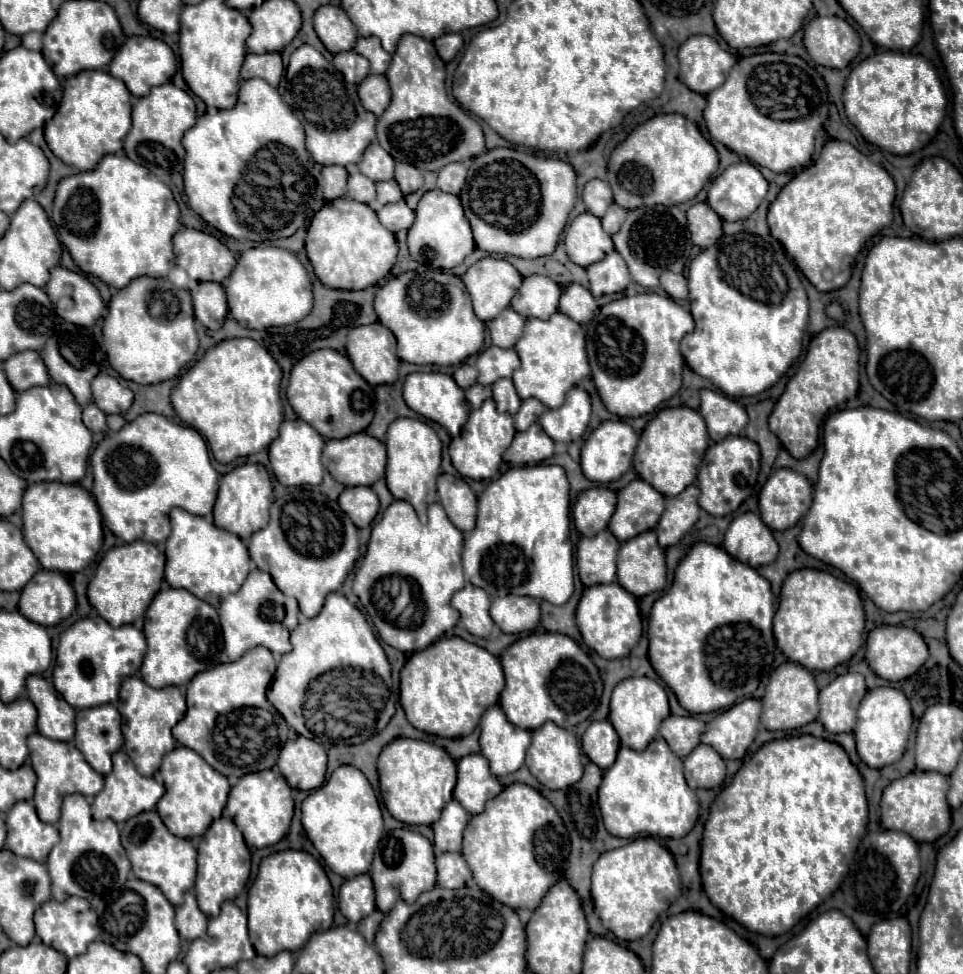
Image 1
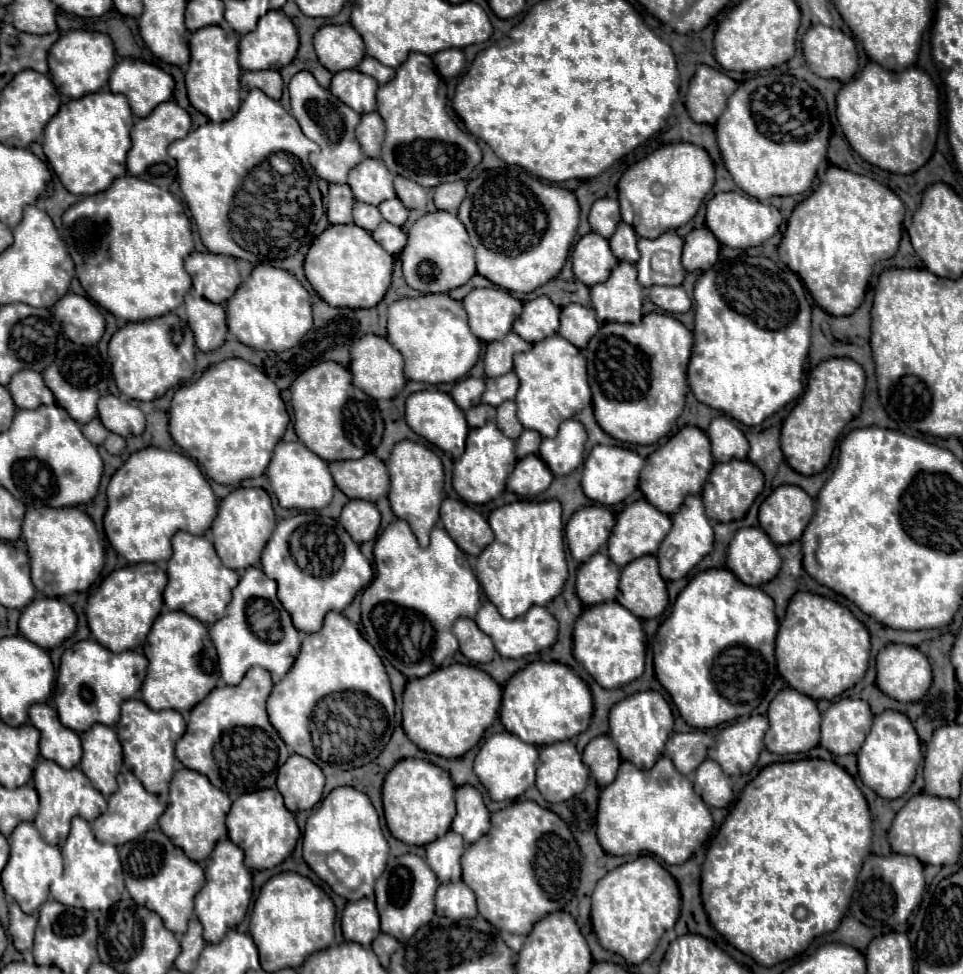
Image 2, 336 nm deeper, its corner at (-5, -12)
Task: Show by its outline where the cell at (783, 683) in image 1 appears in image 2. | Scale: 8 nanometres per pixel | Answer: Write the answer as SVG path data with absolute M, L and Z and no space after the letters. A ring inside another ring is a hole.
M782 689L768 707L768 719L770 719L770 731L766 731L764 743L766 749L772 753L806 753L812 747L818 745L820 737L820 711L816 707L816 701L806 697L804 693L798 693L796 689Z

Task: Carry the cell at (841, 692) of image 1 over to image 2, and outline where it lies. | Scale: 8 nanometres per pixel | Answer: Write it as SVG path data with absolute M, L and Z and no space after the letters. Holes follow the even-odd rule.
M840 699L822 715L820 745L834 755L858 753L872 725L872 711L862 699Z

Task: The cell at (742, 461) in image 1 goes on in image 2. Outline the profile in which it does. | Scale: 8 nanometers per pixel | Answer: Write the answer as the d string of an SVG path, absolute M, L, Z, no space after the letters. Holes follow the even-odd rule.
M734 459L728 463L716 463L710 471L708 483L704 485L702 491L702 503L706 509L706 515L714 521L734 521L734 519L742 519L746 515L746 511L750 509L750 505L754 503L754 499L762 493L764 489L764 475L762 471L750 463L748 459Z

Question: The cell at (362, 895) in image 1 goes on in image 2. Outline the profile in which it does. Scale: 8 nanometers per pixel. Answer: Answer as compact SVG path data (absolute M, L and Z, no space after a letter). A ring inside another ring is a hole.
M368 897L346 903L346 909L342 913L342 933L346 941L356 941L368 949L374 937L380 933L376 903Z

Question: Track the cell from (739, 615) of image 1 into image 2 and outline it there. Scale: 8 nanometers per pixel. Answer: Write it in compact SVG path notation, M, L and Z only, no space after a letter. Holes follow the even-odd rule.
M706 569L680 591L672 613L658 627L652 641L654 673L660 685L670 693L682 719L694 729L710 729L742 715L750 715L760 705L764 691L778 677L774 659L776 633L778 619L774 601L768 593L738 581L730 569Z

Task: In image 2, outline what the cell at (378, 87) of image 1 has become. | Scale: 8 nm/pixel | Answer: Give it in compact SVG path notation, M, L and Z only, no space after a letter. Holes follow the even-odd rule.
M364 113L356 129L356 137L366 157L380 157L380 145L384 141L384 121L380 113Z

